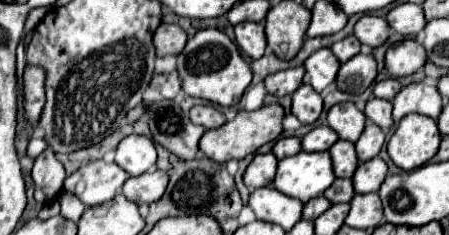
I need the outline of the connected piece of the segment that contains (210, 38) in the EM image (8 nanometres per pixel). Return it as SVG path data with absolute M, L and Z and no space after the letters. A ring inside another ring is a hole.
M217 28L199 30L193 38L187 40L183 52L177 56L177 72L185 94L209 100L211 104L219 106L235 106L251 82L251 68L241 58L237 44Z

